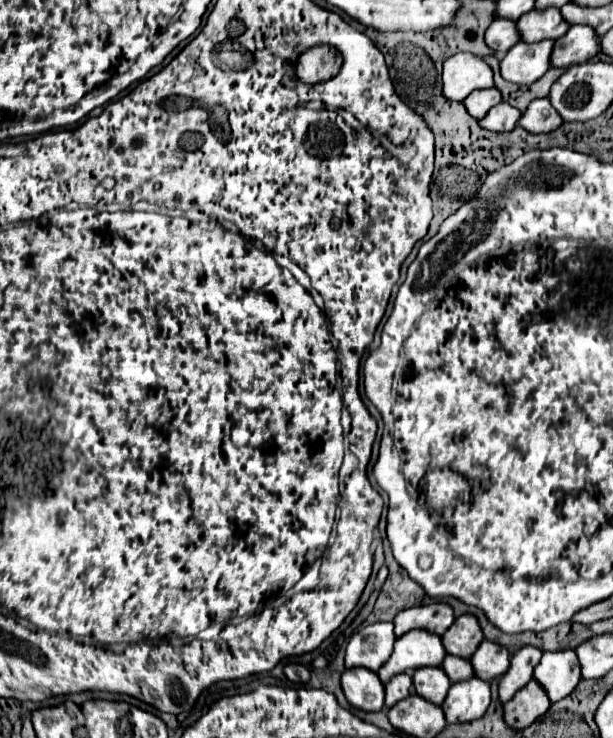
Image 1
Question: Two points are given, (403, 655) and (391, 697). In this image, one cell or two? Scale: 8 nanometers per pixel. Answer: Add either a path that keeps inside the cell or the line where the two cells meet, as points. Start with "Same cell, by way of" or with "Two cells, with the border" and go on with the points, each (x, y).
Two cells, with the border (384, 685), (386, 685), (395, 675), (410, 673)

